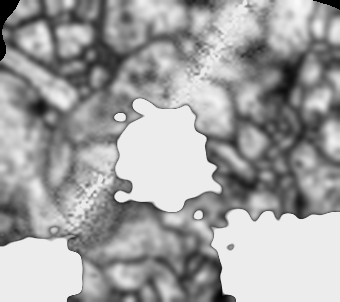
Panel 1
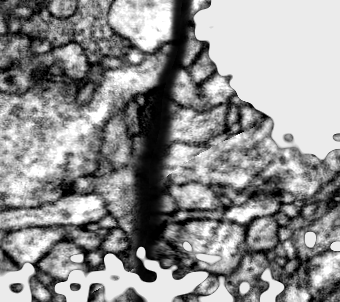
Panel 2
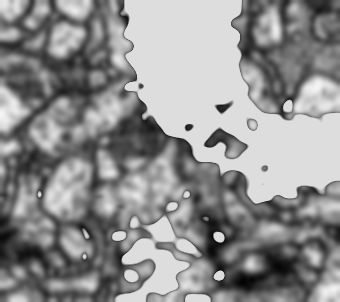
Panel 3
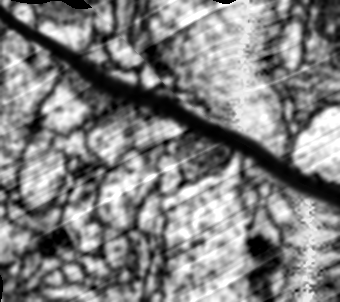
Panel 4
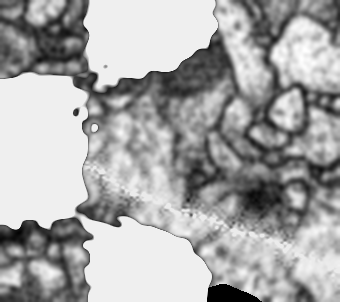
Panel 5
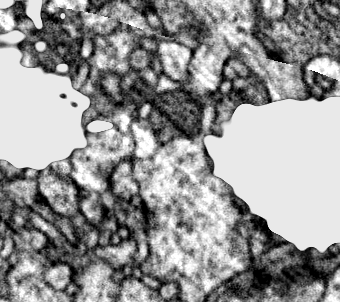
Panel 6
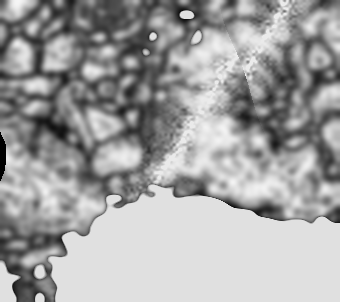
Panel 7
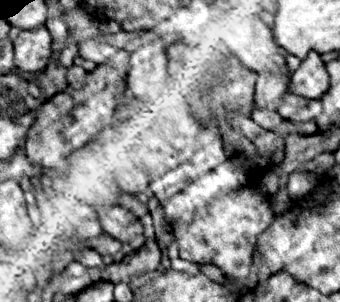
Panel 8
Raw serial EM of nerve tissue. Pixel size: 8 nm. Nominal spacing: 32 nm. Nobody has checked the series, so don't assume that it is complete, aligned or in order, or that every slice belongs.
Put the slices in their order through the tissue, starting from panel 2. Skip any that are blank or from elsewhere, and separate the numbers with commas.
2, 1, 5, 3, 8, 4, 7, 6

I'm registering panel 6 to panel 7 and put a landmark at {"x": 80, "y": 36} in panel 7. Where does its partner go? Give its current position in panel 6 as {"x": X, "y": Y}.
{"x": 86, "y": 31}

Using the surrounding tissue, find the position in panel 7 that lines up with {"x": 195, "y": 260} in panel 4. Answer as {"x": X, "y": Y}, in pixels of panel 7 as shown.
{"x": 251, "y": 150}

